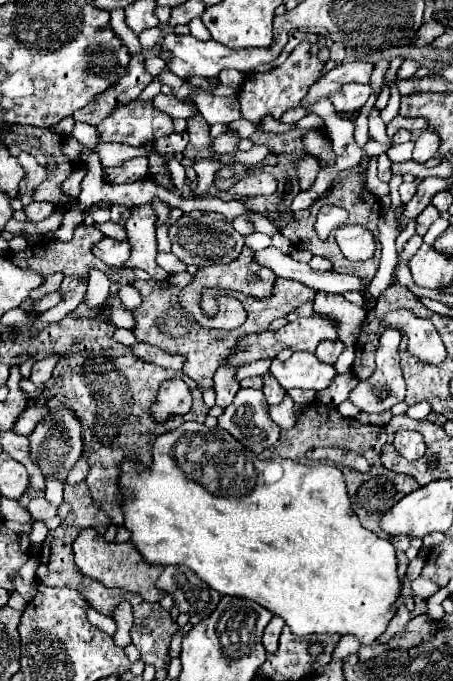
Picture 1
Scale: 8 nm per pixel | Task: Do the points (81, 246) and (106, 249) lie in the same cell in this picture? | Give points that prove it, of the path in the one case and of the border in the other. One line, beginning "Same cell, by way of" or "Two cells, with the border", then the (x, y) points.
Two cells, with the border (104, 237), (93, 246), (91, 252), (96, 256), (96, 259), (101, 260), (101, 262), (104, 262), (113, 269)

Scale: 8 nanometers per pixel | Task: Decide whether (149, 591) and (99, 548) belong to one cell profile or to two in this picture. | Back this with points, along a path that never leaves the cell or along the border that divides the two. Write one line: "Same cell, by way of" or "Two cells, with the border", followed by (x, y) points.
Same cell, by way of (127, 563)

